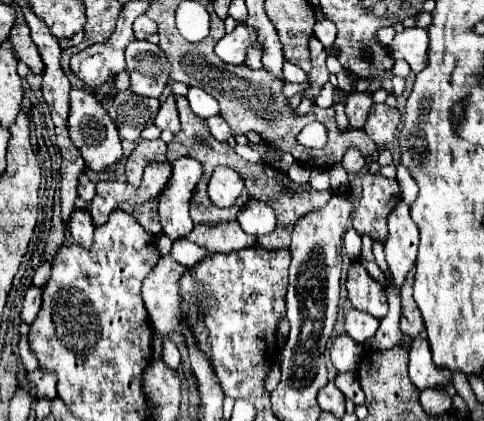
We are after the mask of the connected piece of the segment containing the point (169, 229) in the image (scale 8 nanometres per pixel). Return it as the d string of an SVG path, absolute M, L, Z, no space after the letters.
M180 158L172 164L172 180L166 186L164 194L158 198L160 206L160 224L168 238L176 240L186 236L194 224L188 214L190 200L198 180L202 176L202 164L192 158Z

